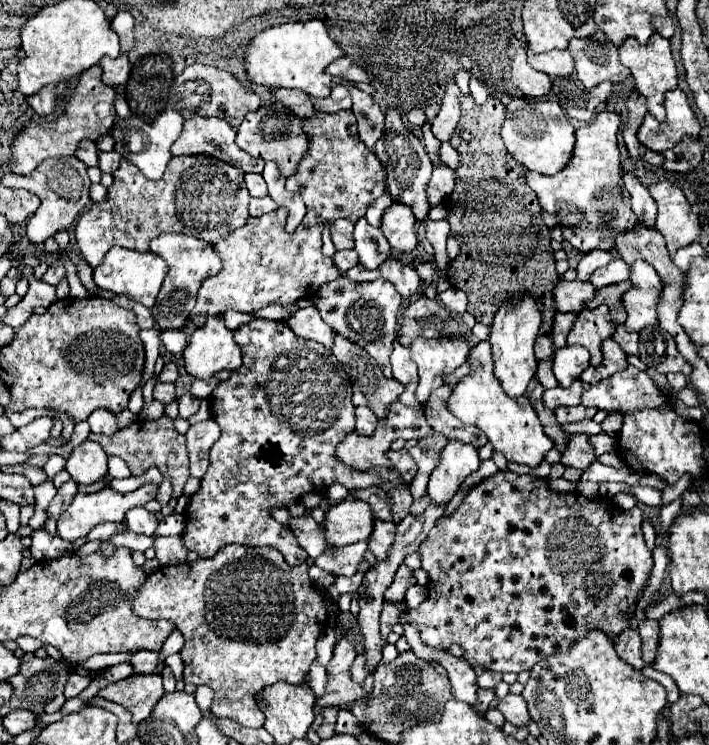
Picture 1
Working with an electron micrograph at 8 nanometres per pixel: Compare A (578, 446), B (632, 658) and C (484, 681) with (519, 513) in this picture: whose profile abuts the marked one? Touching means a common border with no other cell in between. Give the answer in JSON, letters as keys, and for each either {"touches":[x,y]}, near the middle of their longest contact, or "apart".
{"A":"apart","B":{"touches":[621,632]},"C":{"touches":[493,671]}}

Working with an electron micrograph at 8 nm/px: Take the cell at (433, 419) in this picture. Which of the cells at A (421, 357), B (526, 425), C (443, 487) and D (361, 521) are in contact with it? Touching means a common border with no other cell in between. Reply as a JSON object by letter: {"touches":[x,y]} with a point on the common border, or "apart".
{"A":{"touches":[430,394]},"B":{"touches":[460,420]},"C":{"touches":[464,440]},"D":"apart"}

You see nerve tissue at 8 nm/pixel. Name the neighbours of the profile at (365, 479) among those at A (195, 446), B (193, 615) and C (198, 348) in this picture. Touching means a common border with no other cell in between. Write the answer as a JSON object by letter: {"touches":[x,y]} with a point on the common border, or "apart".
{"A":{"touches":[212,445]},"B":{"touches":[255,546]},"C":{"touches":[241,352]}}

